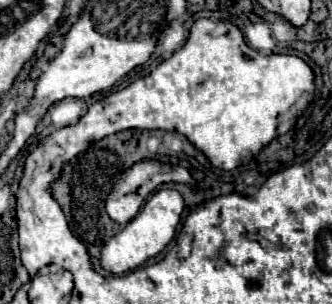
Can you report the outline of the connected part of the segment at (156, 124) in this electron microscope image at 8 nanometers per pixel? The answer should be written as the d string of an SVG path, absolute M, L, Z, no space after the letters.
M198 19L192 29L186 45L176 51L168 61L162 61L156 69L145 77L134 80L132 85L96 101L88 113L76 123L42 139L42 143L32 151L24 163L24 177L20 179L20 187L16 193L16 217L18 217L18 235L20 235L20 251L22 263L28 269L31 278L36 271L48 263L56 263L74 273L76 287L90 287L90 279L98 279L96 285L106 285L108 279L94 271L88 249L72 235L68 227L68 219L54 199L50 187L60 177L62 167L70 163L80 151L88 149L90 143L100 141L112 133L124 129L178 131L186 135L196 149L200 149L214 167L222 171L232 171L236 167L246 165L246 161L260 153L274 137L288 133L298 117L306 111L314 95L314 71L306 61L296 55L264 55L248 47L242 31L232 21L212 21Z

